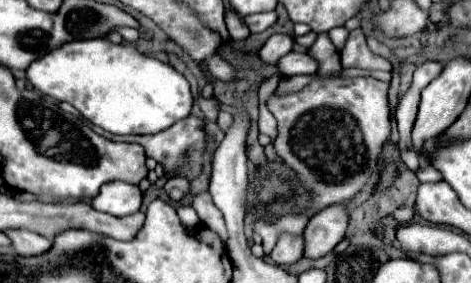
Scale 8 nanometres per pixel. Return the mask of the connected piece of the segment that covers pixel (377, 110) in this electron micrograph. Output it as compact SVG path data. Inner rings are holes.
M327 33L317 35L317 41L309 47L307 53L319 63L315 79L301 91L287 95L273 93L267 99L267 109L277 119L279 127L279 135L275 139L277 155L299 175L299 179L307 187L311 187L315 197L311 209L303 215L287 215L273 225L265 221L257 221L253 225L253 231L263 239L263 249L267 255L271 253L281 233L299 235L303 233L303 227L317 211L321 211L327 205L351 199L369 179L369 175L377 171L381 145L391 135L391 119L387 103L389 83L383 83L375 77L357 77L357 79L341 77L339 73L343 67L339 51L329 41Z

